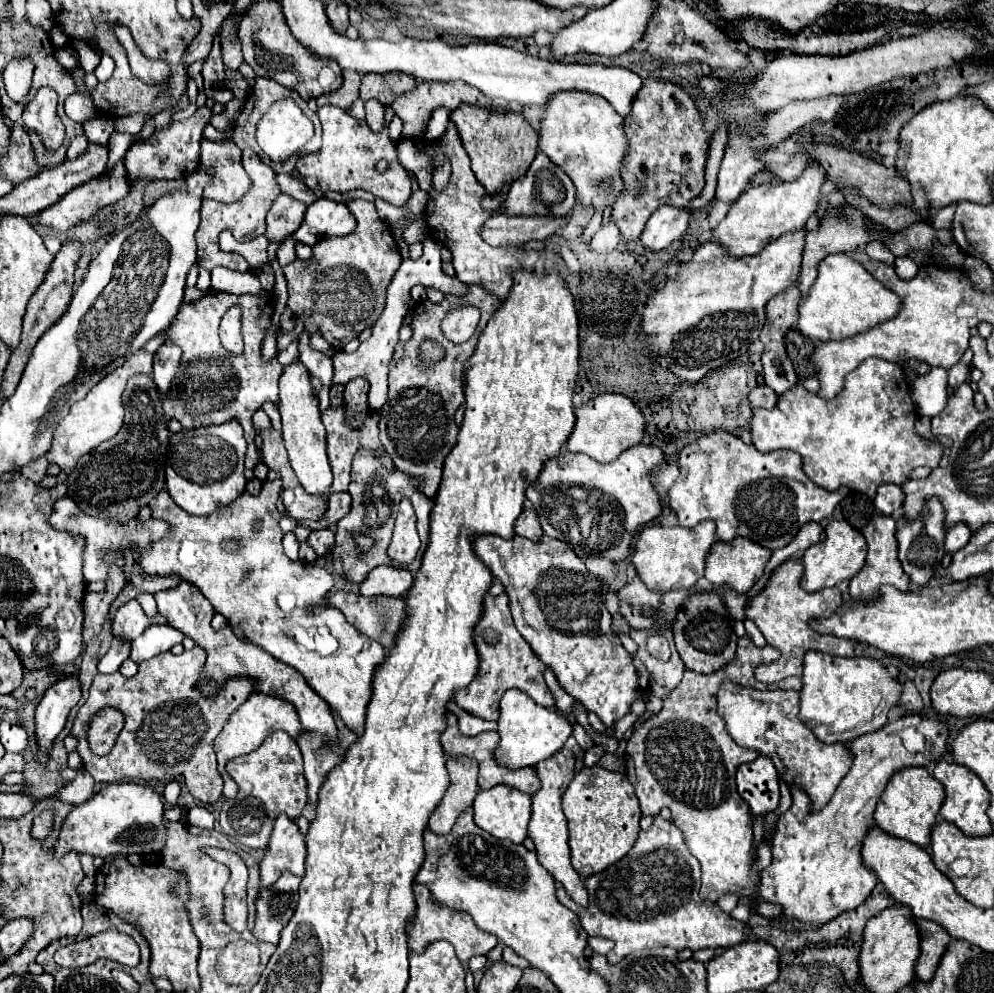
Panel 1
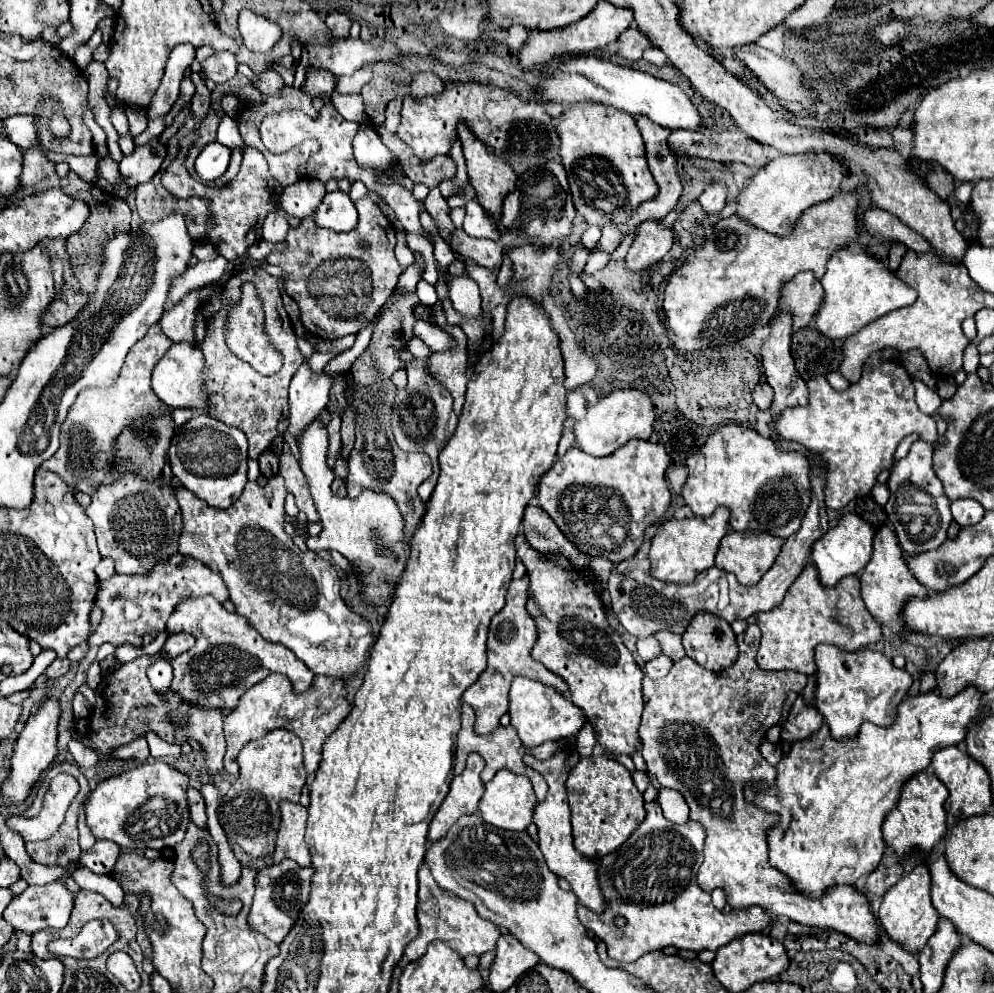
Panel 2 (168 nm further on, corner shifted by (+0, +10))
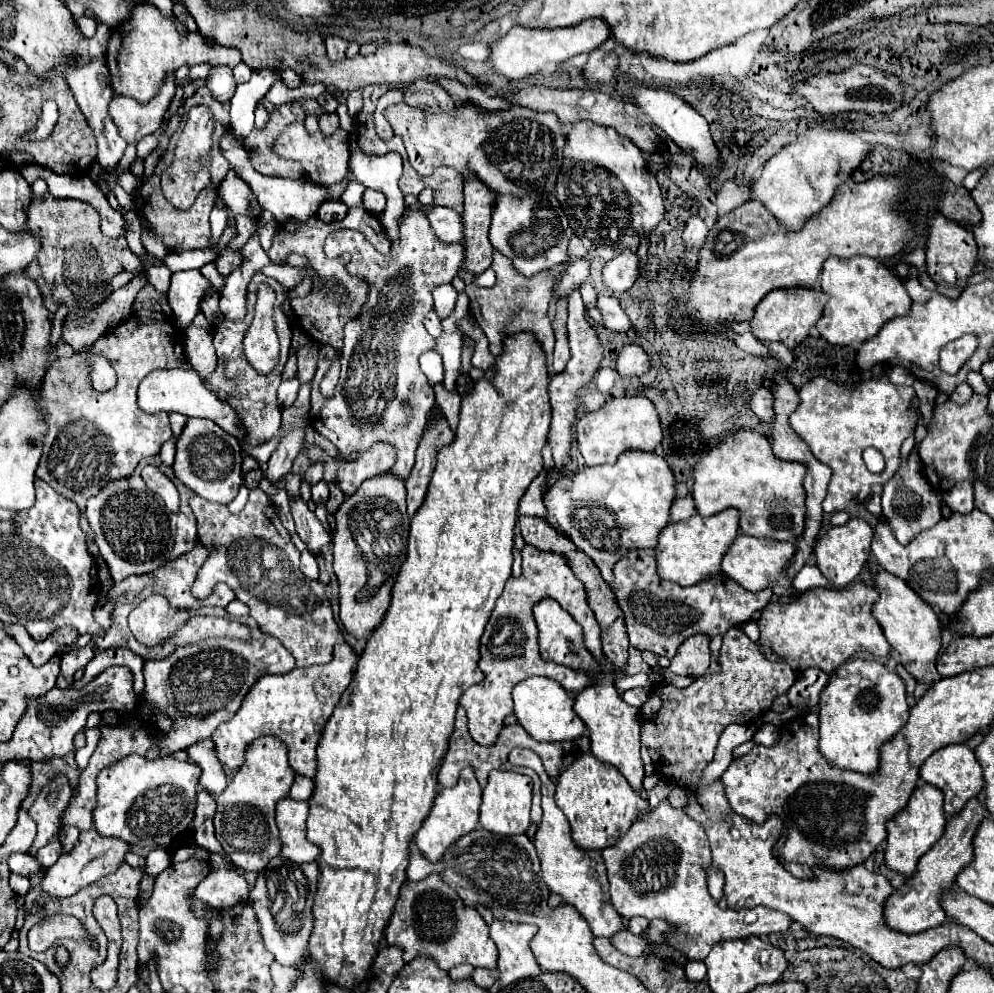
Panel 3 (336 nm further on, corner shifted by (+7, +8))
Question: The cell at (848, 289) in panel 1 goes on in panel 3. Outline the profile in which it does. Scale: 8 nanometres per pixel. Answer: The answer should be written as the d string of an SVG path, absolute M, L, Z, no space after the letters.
M869 256L827 258L821 270L821 290L829 296L829 302L825 304L823 316L815 326L819 334L832 345L858 349L861 342L875 336L875 332L879 332L887 320L905 316L911 308L911 298L901 278L885 264Z

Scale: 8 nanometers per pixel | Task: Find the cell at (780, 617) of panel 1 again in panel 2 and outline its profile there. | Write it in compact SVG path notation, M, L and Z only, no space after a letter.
M814 564L802 570L780 606L758 614L758 626L762 630L762 642L756 656L758 666L764 670L796 670L802 674L814 674L814 648L818 644L834 644L854 652L862 646L876 644L882 638L882 624L870 616L860 596L860 576L846 576L842 584L828 588L818 580Z

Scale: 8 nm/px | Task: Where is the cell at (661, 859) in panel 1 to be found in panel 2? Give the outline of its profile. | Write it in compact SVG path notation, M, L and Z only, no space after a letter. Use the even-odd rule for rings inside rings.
M648 802L646 812L648 812L646 820L636 828L636 832L618 850L610 852L600 860L598 876L600 876L600 888L608 900L608 910L598 916L582 906L578 908L580 922L588 930L592 930L600 940L606 940L610 958L620 962L634 962L646 952L660 950L664 946L676 946L678 950L694 950L694 952L702 952L702 950L716 952L720 946L728 944L734 938L740 938L750 932L762 932L772 926L774 920L760 906L750 906L746 910L732 910L728 914L722 914L718 908L714 908L710 894L698 886L696 872L702 864L702 850L706 840L706 830L702 824L688 820L686 824L676 826L664 818L658 802ZM616 916L626 918L624 928L614 926Z

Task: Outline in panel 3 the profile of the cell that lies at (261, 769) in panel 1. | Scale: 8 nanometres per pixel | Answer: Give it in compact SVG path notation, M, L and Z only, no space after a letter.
M263 736L251 742L245 750L245 762L227 788L215 798L215 838L221 842L225 854L239 870L259 872L279 854L279 830L275 824L275 804L289 796L295 772L289 766L287 746L275 736Z

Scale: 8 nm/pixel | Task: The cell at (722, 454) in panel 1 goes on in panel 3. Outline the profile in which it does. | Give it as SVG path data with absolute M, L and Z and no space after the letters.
M739 430L715 444L693 468L693 502L699 516L713 516L725 508L739 510L743 534L789 540L797 538L805 526L805 466L775 458L769 438L757 432Z

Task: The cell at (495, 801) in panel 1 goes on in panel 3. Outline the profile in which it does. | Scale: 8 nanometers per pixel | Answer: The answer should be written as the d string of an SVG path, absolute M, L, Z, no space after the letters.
M493 770L489 774L489 784L483 788L483 802L481 802L481 816L479 816L481 826L503 836L525 834L531 824L529 820L531 788L533 788L533 782L529 776L523 776L517 772Z

